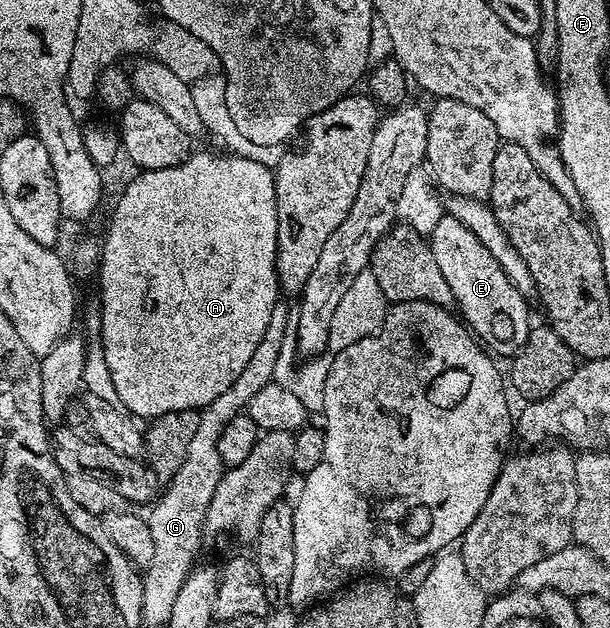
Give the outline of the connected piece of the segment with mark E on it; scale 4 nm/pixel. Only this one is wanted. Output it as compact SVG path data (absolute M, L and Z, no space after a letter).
M444 214L429 235L433 258L441 266L441 274L451 291L451 299L457 305L462 319L472 333L492 353L500 352L506 358L514 357L525 346L533 327L527 300L519 288L507 277L499 260L490 252L488 245L455 216Z

